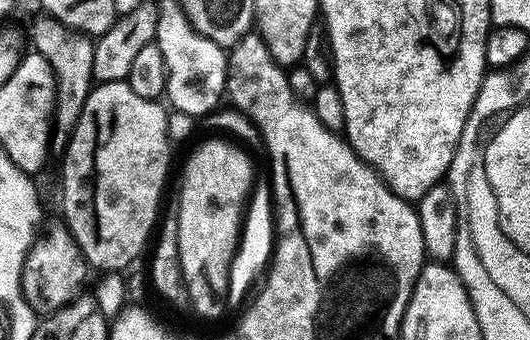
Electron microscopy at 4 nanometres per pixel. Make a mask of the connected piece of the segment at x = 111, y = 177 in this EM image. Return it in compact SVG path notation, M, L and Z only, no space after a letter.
M126 80L96 83L87 93L79 118L69 133L71 141L63 160L62 223L71 231L71 237L88 265L92 269L100 268L100 273L115 274L123 270L119 268L129 267L142 254L147 239L148 244L152 239L153 229L161 216L159 199L171 168L173 145L167 139L168 115L168 109L159 100L133 94Z

